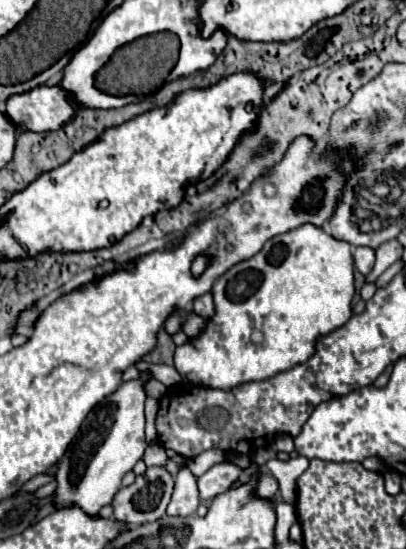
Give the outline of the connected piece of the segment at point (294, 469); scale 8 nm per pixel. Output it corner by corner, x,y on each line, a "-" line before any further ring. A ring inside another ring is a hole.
296,457
296,459
288,459
288,461
280,461
280,459
270,459
266,463
266,469
278,479
278,487
280,487
280,499
284,503
294,505
294,489
296,489
296,479
306,471
308,467
308,459
306,457

